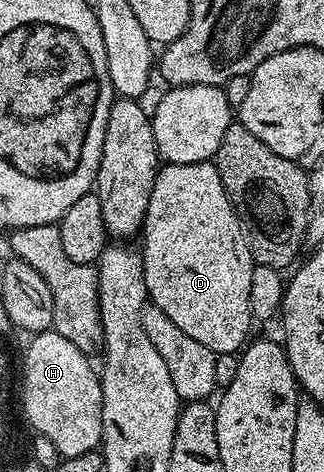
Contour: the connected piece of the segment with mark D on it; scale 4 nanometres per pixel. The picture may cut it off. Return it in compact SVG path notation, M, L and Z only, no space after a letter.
M210 161L205 163L166 163L159 166L158 175L152 185L152 197L148 197L148 209L146 210L146 219L142 223L140 239L143 239L142 247L140 246L142 276L146 282L149 302L156 304L160 309L164 309L164 314L182 332L188 333L188 337L194 338L195 341L200 341L200 345L204 345L204 349L212 349L215 355L232 355L241 352L252 335L250 332L252 316L248 301L248 288L252 286L252 269L256 264L253 257L250 256L250 246L246 243L246 236L241 223L238 221L238 215L234 212L228 193L220 181L217 166Z

